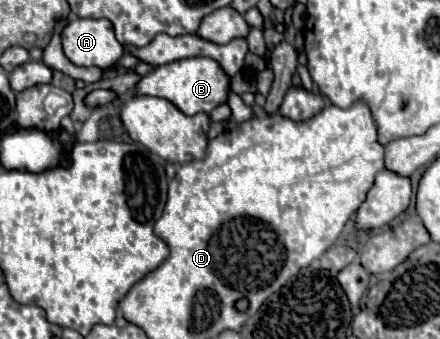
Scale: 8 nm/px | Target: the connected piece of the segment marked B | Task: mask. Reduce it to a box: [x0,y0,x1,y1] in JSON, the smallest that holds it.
[135,58,231,116]

